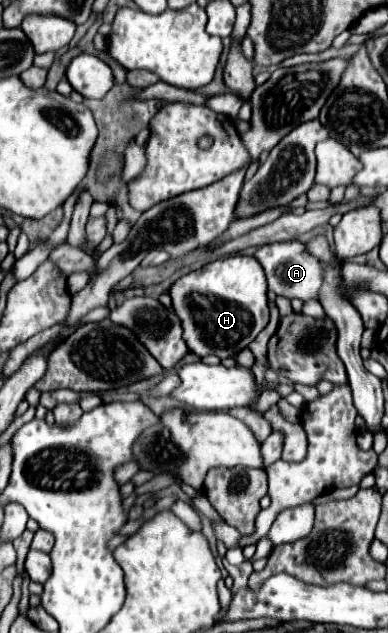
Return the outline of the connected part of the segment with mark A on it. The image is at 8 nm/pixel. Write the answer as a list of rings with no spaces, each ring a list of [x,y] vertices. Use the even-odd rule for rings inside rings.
[[[291,240],[291,242],[265,244],[263,248],[257,250],[255,258],[265,270],[269,290],[275,292],[277,296],[285,296],[289,300],[299,298],[303,302],[319,300],[319,286],[323,284],[323,264],[317,258],[311,258],[311,254],[307,254],[307,248],[303,242]]]

